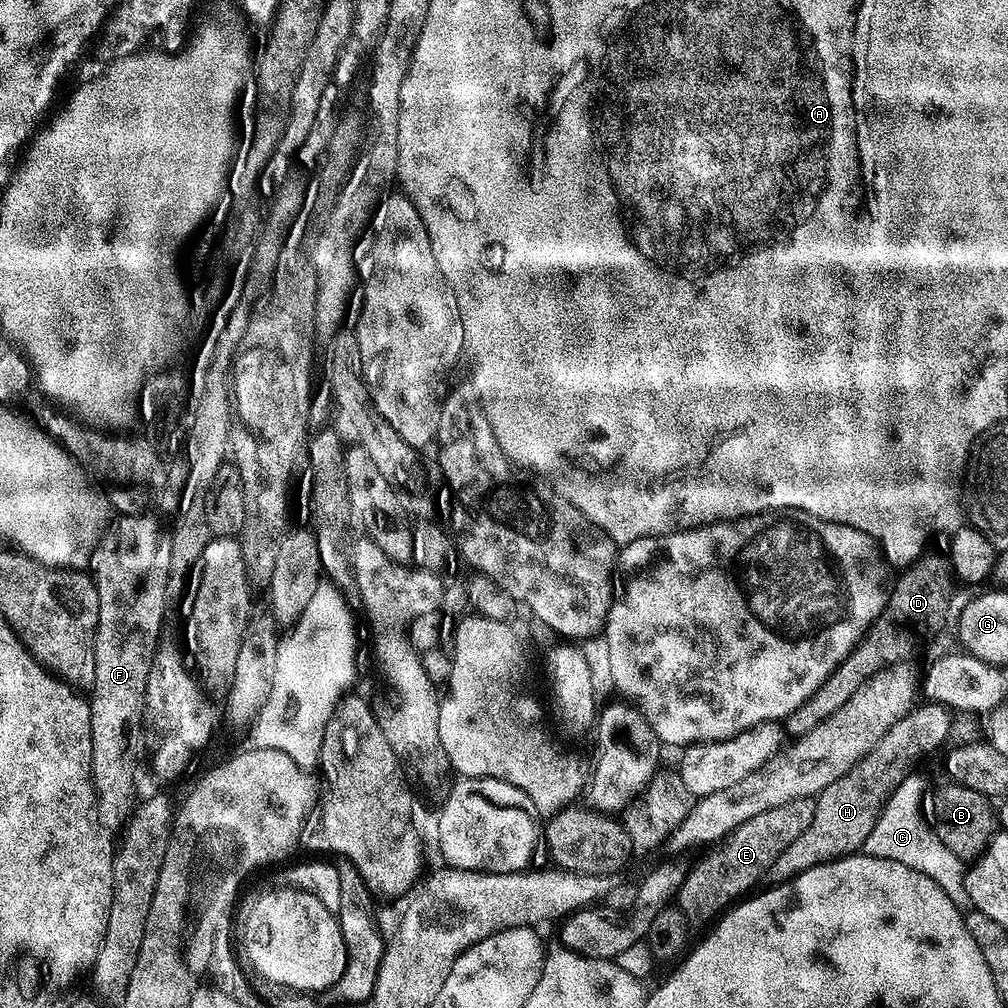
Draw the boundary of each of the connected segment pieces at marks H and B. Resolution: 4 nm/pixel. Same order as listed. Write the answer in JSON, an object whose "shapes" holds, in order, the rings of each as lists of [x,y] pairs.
{"shapes":[[[[924,702],[920,708],[913,707],[907,712],[860,761],[842,778],[830,782],[820,795],[815,797],[814,822],[806,826],[801,837],[796,838],[787,850],[776,859],[770,876],[773,881],[791,880],[798,874],[810,870],[815,864],[840,860],[844,856],[859,853],[866,838],[874,830],[883,810],[885,801],[896,787],[909,775],[915,760],[940,748],[952,732],[953,713],[941,704]]],[[[945,782],[941,788],[927,793],[923,801],[923,818],[930,822],[938,838],[958,857],[975,858],[988,846],[998,828],[998,816],[991,799],[975,790],[953,782]]]]}

